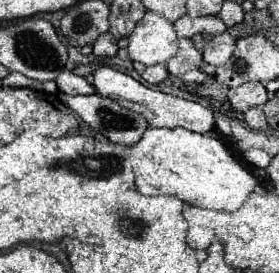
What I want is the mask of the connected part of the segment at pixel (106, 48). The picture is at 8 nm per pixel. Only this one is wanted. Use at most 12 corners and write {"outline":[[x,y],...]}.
{"outline":[[104,33],[94,43],[94,53],[114,57],[118,43],[112,33]]}

